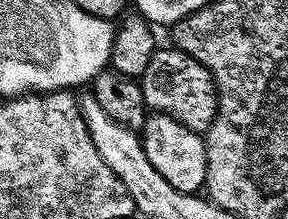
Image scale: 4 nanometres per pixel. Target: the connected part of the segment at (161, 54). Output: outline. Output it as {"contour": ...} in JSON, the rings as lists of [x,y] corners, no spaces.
{"contour":[[[171,45],[165,49],[157,47],[150,56],[148,66],[142,72],[139,82],[143,102],[148,110],[175,117],[183,126],[198,133],[215,120],[218,90],[215,88],[214,74],[199,60],[193,59],[180,49]]]}

